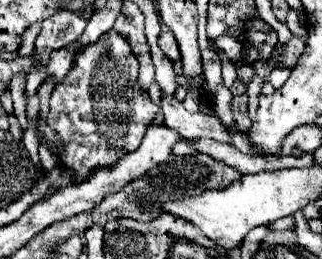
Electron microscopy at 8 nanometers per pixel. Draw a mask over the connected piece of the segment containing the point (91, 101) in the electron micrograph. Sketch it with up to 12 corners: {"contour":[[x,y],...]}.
{"contour":[[108,31],[54,87],[46,123],[76,185],[138,149],[158,107]]}

